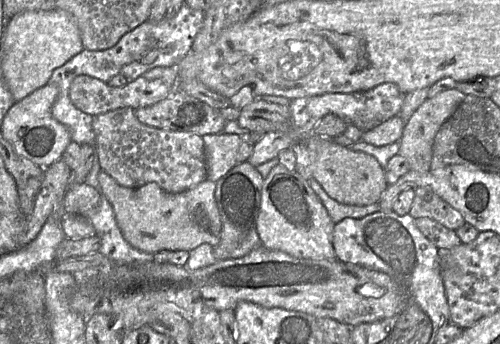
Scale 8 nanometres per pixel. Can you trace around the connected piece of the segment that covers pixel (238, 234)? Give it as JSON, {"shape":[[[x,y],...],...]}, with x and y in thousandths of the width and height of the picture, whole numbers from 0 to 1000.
{"shape":[[[496,468],[472,477],[432,526],[430,581],[444,642],[440,703],[426,718],[434,759],[462,750],[462,733],[502,669],[510,666],[526,526],[528,517]]]}

